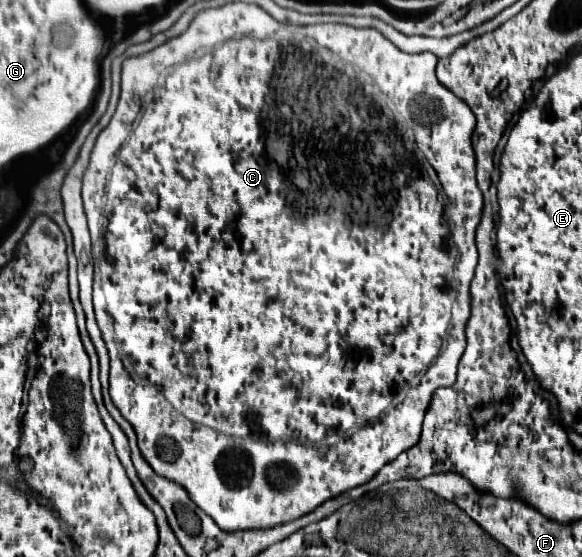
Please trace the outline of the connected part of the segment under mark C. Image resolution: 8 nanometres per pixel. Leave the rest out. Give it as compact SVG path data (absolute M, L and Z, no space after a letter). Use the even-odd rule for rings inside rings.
M265 16L265 32L261 36L273 34L275 38L251 38L247 34L245 36L239 34L239 38L237 38L235 34L231 36L231 28L223 28L223 32L219 32L219 24L215 24L215 34L205 36L205 38L199 36L199 44L195 42L197 32L195 32L195 36L191 32L189 34L185 32L181 38L173 38L167 44L163 44L163 46L159 46L159 48L155 48L147 54L127 58L123 62L123 68L121 68L121 98L119 98L117 110L115 110L111 122L107 124L107 128L97 136L95 148L91 152L91 162L89 162L87 172L83 176L83 202L85 202L85 214L87 220L89 220L89 232L91 242L93 242L93 260L99 268L103 292L105 292L105 298L107 298L107 304L105 304L105 300L97 300L97 302L93 302L93 307L97 325L102 332L110 357L110 396L113 398L115 406L119 408L119 412L123 414L123 418L135 428L139 450L141 450L143 458L151 464L151 468L157 474L179 482L189 492L191 500L205 514L209 514L221 530L227 530L227 532L249 530L249 528L271 528L275 524L295 520L295 518L315 510L325 500L335 498L335 496L339 496L339 494L343 494L343 492L347 492L355 486L369 482L375 476L375 472L379 472L379 468L383 468L387 462L397 458L407 448L415 446L415 442L419 440L419 434L421 434L421 424L423 424L423 416L425 416L425 410L429 406L431 394L437 388L447 388L455 382L457 364L459 364L461 354L465 352L465 324L467 324L467 318L469 318L469 298L471 298L469 296L469 284L473 280L475 266L477 266L475 230L481 222L483 196L481 196L481 190L477 188L475 152L471 148L471 134L475 130L475 116L467 108L467 104L463 104L463 100L459 100L453 92L449 92L445 86L439 84L439 80L435 76L435 64L437 64L435 56L431 52L423 52L423 54L401 52L397 46L393 46L389 40L383 38L383 34L379 34L373 28L353 28L353 26L343 26L343 24L329 24L327 26L327 40L317 38L315 42L303 40L303 36L299 36L297 32L289 32L289 30L285 32L285 30L287 30L285 24L273 22L269 16ZM413 142L419 144L421 150L423 150L418 160L415 156L415 150L413 150ZM267 148L281 148L281 166L267 152Z

